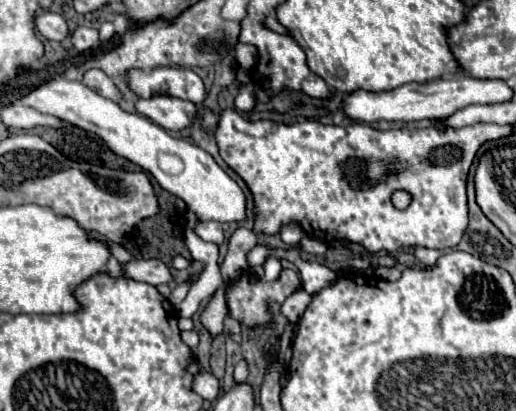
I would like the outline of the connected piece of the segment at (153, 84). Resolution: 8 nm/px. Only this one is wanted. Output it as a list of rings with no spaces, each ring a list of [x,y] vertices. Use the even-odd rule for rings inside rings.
[[[158,67],[152,71],[128,69],[124,77],[128,81],[130,91],[140,99],[170,95],[198,105],[206,97],[202,79],[192,69],[184,67]]]

